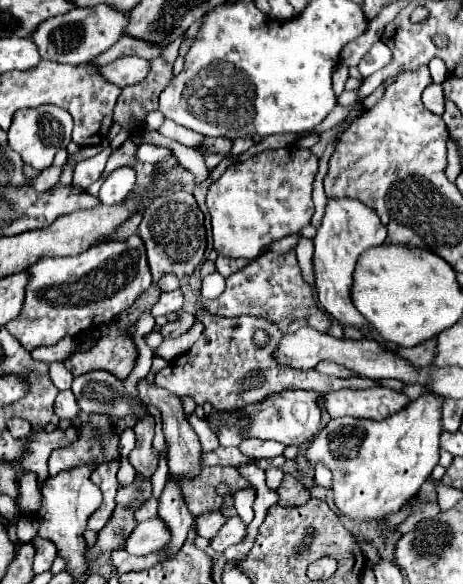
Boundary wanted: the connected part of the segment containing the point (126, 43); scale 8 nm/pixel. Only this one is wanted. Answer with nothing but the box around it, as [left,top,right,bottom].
[95,34,163,66]

